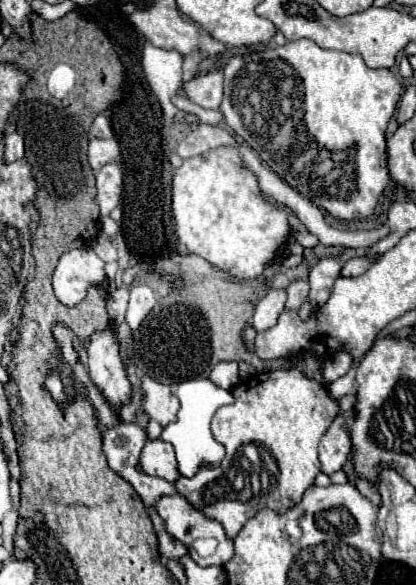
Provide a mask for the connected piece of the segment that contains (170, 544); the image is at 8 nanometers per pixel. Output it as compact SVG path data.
M149 509L149 513L151 513L153 525L155 525L157 537L159 537L159 553L161 553L161 557L163 557L163 559L175 559L175 561L183 559L185 553L187 553L185 545L181 545L179 541L175 541L173 537L169 537L169 535L165 533L165 529L163 529L163 521L161 521L161 517L157 517L155 509Z

